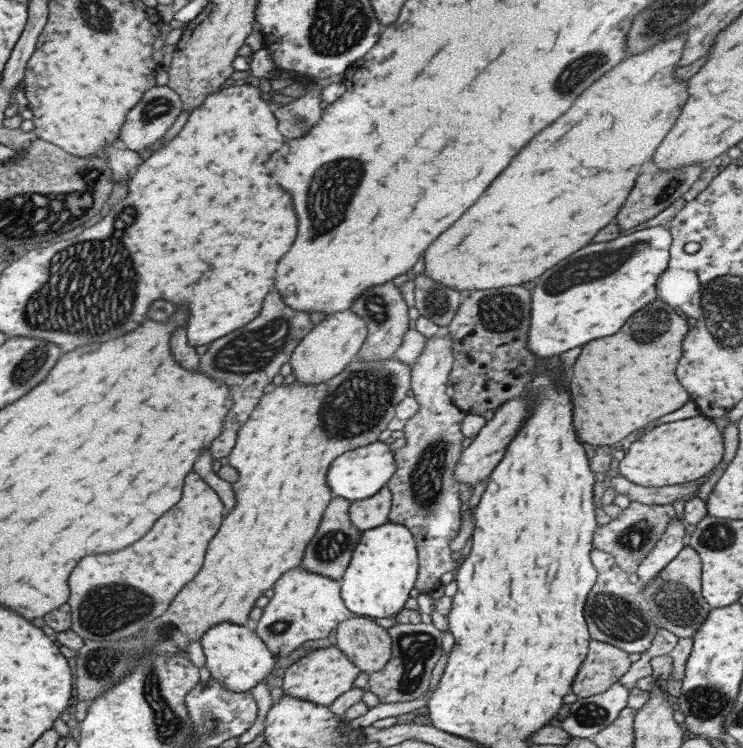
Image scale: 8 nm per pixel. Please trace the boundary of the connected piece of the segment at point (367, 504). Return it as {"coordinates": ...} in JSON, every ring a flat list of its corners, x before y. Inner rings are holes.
{"coordinates":[[386,486,369,499,351,501,349,517,352,525,362,532,382,526,388,521,392,493]]}

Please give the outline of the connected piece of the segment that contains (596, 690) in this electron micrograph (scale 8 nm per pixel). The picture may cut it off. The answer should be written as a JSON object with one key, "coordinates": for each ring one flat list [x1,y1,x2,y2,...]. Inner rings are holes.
{"coordinates":[[591,640,586,660,582,661,577,677,574,679,570,692,577,697,589,697,600,694,610,688,611,684,618,683,619,678,624,676,631,667,630,656,621,648,616,648,608,643]]}

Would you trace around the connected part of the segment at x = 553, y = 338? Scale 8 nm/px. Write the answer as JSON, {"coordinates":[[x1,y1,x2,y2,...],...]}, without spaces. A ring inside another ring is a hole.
{"coordinates":[[655,226,635,231,610,242,588,244,550,268,538,280,531,304,527,343,539,358,559,356,590,340,616,334,624,320,657,296,658,277,670,258,672,235,669,227]]}

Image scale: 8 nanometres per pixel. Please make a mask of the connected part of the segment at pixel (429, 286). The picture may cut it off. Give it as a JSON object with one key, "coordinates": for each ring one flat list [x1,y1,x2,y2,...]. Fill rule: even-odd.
{"coordinates":[[421,273,415,278,415,307,419,314,432,320,441,328,456,316,456,310,462,299,460,293,453,288,446,288]]}

